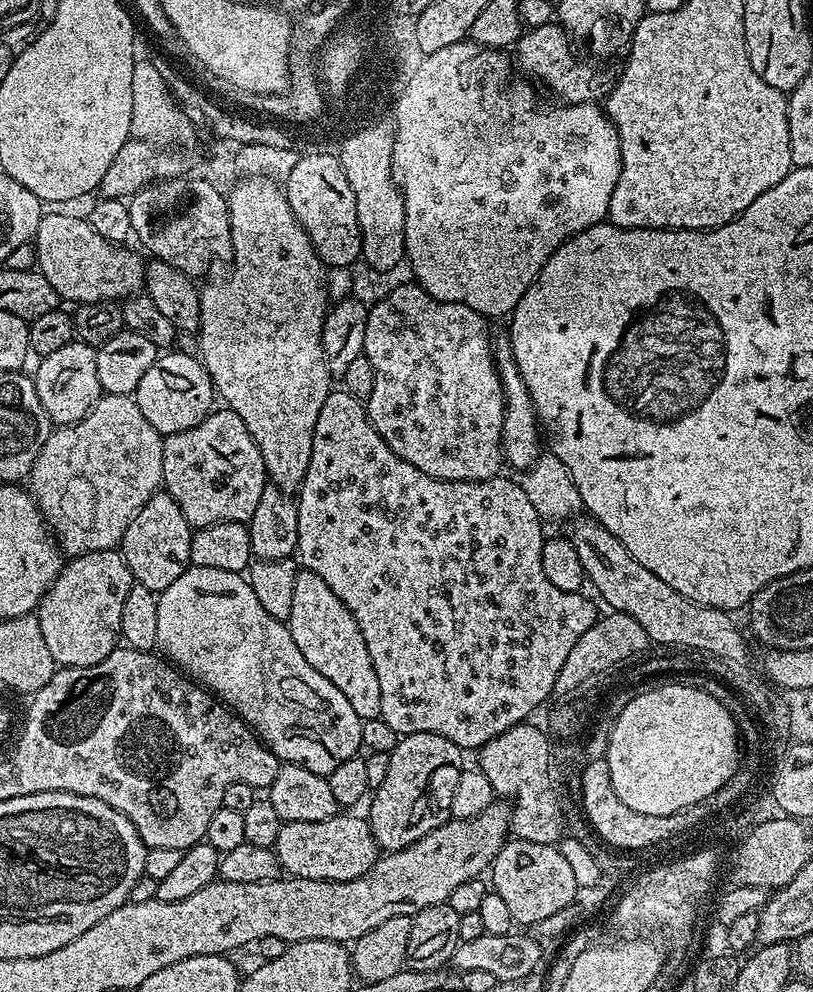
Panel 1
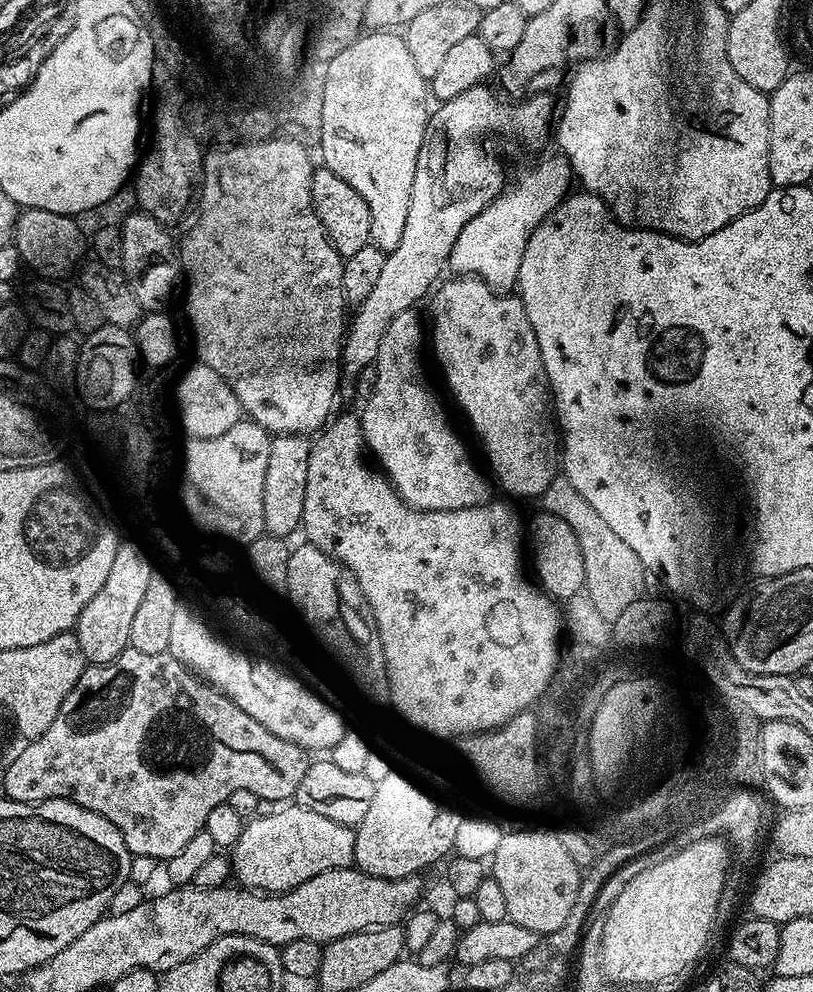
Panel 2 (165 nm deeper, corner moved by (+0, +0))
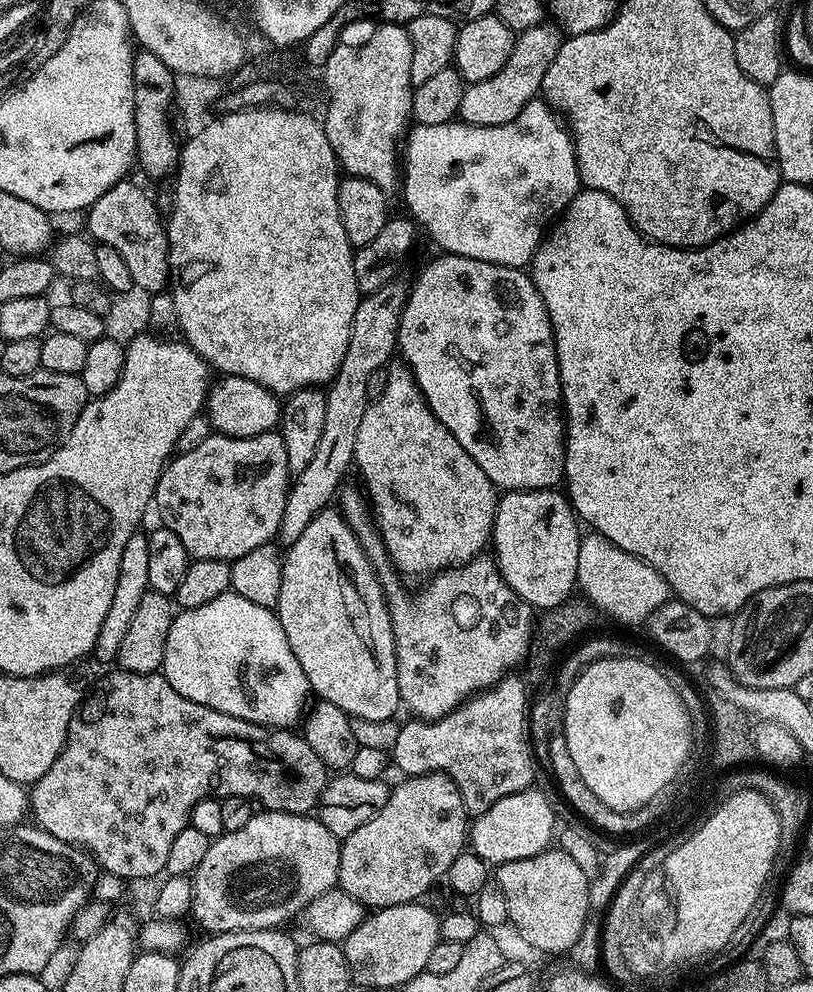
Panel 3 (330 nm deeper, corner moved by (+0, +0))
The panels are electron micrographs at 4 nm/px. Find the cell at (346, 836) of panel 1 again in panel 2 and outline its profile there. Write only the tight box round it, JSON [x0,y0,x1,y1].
[230,806,356,894]

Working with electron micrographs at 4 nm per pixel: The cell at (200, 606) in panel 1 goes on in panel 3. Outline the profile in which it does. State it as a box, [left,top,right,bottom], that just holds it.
[162,590,309,730]

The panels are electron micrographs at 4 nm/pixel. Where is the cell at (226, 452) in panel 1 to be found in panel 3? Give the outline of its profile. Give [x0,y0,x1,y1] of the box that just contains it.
[154,431,289,562]

